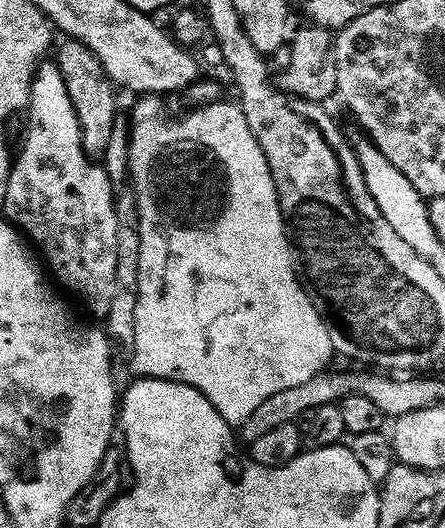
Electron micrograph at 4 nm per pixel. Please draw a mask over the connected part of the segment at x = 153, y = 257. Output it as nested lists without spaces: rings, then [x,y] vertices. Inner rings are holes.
[[[142,99],[132,113],[134,127],[130,135],[130,177],[134,180],[134,201],[136,206],[136,228],[139,239],[137,292],[134,300],[132,327],[134,327],[134,369],[142,379],[156,381],[177,381],[190,385],[206,396],[207,401],[222,414],[228,423],[242,423],[262,401],[270,399],[296,385],[304,384],[327,368],[331,346],[328,344],[310,302],[301,288],[282,270],[278,253],[274,250],[274,225],[276,229],[276,198],[274,184],[266,168],[266,157],[248,131],[237,104],[219,103],[195,108],[183,121],[173,121],[162,114],[157,100]]]

